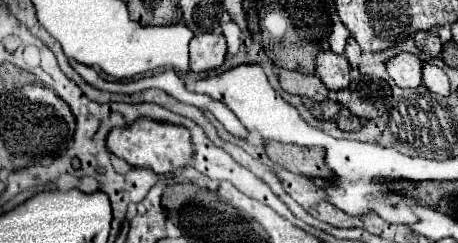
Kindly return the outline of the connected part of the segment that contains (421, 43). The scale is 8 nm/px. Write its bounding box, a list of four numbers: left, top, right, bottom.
[414,30,442,58]

